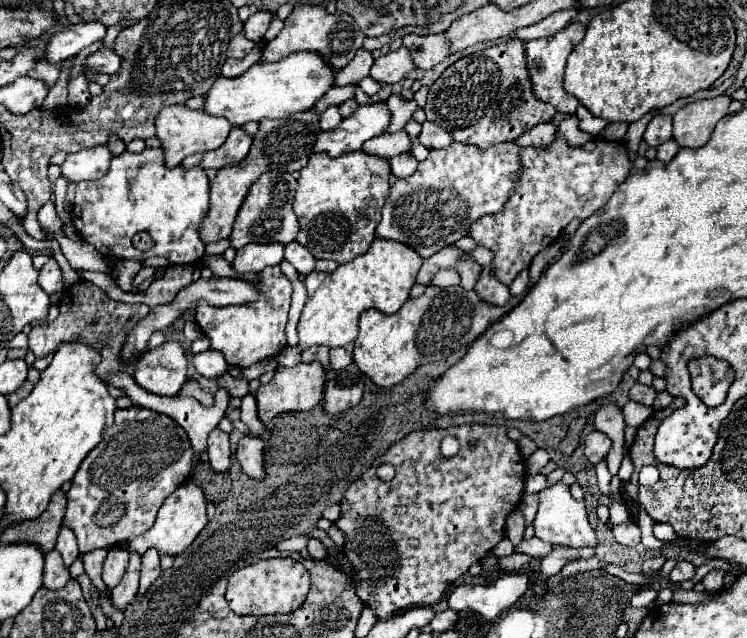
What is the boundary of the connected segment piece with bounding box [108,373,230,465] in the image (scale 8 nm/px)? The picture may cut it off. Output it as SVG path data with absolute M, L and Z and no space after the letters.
M118 373L116 377L110 377L110 379L108 379L108 385L114 385L116 389L124 391L124 395L132 399L132 403L142 405L142 407L146 407L146 409L150 409L150 411L160 411L160 413L172 417L172 419L188 433L188 437L190 437L190 443L192 443L192 449L194 449L194 465L200 461L200 455L206 451L208 433L220 423L220 419L222 419L222 415L224 415L224 411L226 411L226 407L228 407L228 401L230 401L230 395L228 395L226 389L218 389L218 391L216 391L216 397L214 397L216 403L214 403L214 407L202 407L196 399L192 399L192 397L182 397L182 395L160 397L160 395L154 395L154 393L148 393L146 389L142 389L142 387L132 379L130 373Z

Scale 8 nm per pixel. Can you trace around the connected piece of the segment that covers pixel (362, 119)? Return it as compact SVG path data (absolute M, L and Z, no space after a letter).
M386 103L358 107L356 113L352 113L352 117L342 119L336 129L322 131L320 137L316 139L314 151L328 153L330 157L358 151L364 141L386 131L388 123L390 123L390 113Z

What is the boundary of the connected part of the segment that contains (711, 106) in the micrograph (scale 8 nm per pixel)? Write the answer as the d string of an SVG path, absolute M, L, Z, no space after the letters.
M720 95L684 105L674 113L674 141L680 147L704 147L716 123L728 113L730 97Z

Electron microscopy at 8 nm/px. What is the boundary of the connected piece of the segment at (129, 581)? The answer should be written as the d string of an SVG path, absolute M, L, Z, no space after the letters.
M130 553L130 565L128 565L122 581L112 589L112 595L110 595L110 601L116 609L124 611L126 605L134 599L134 595L138 591L138 579L140 579L140 555Z

